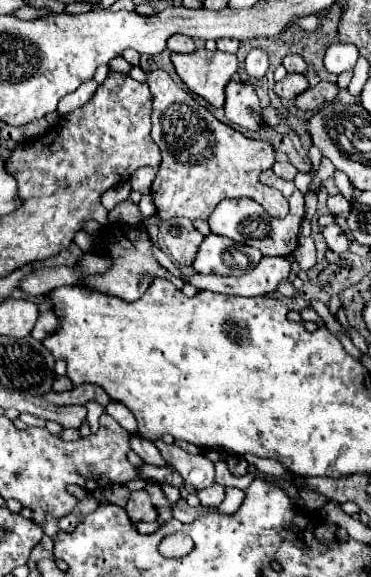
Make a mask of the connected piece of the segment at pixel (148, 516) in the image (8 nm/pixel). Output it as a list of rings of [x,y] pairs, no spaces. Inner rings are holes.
[[[146,490],[132,492],[132,496],[126,504],[126,512],[128,512],[128,518],[134,524],[138,524],[138,522],[156,522],[156,518],[158,518],[156,508],[152,506],[150,496],[146,494]]]

